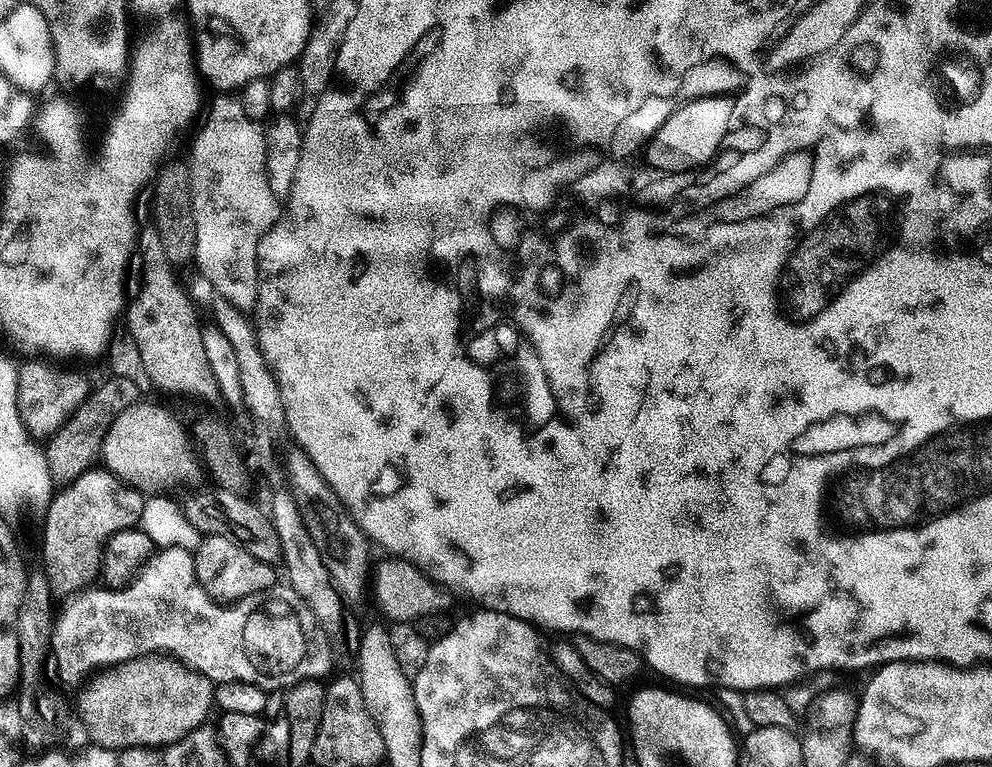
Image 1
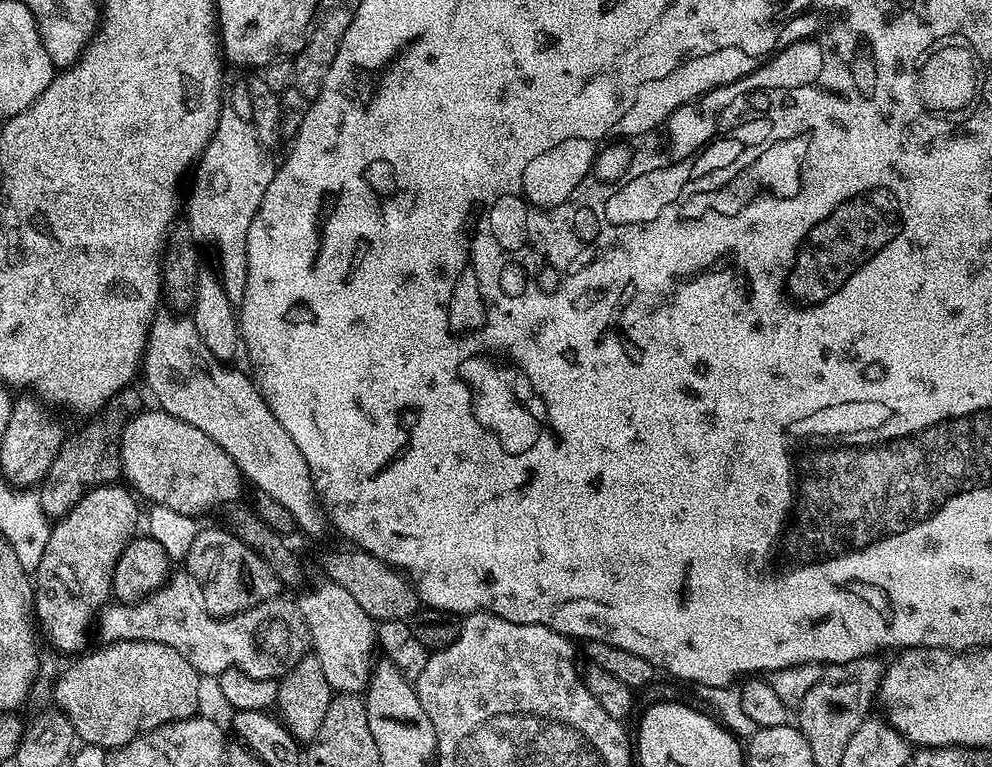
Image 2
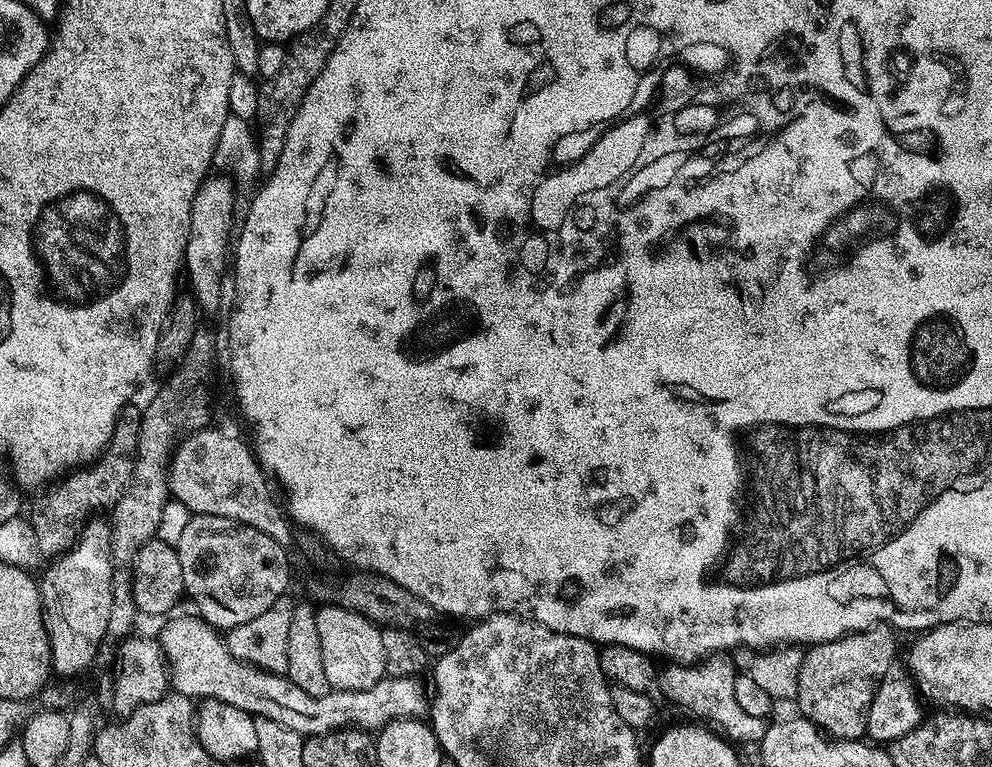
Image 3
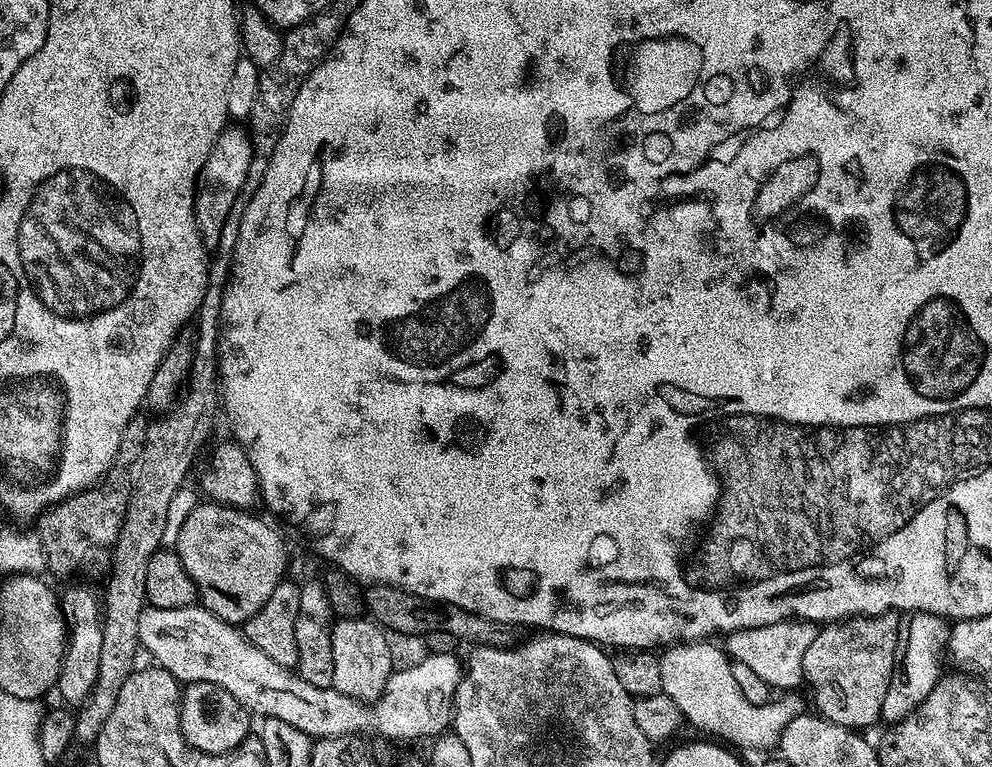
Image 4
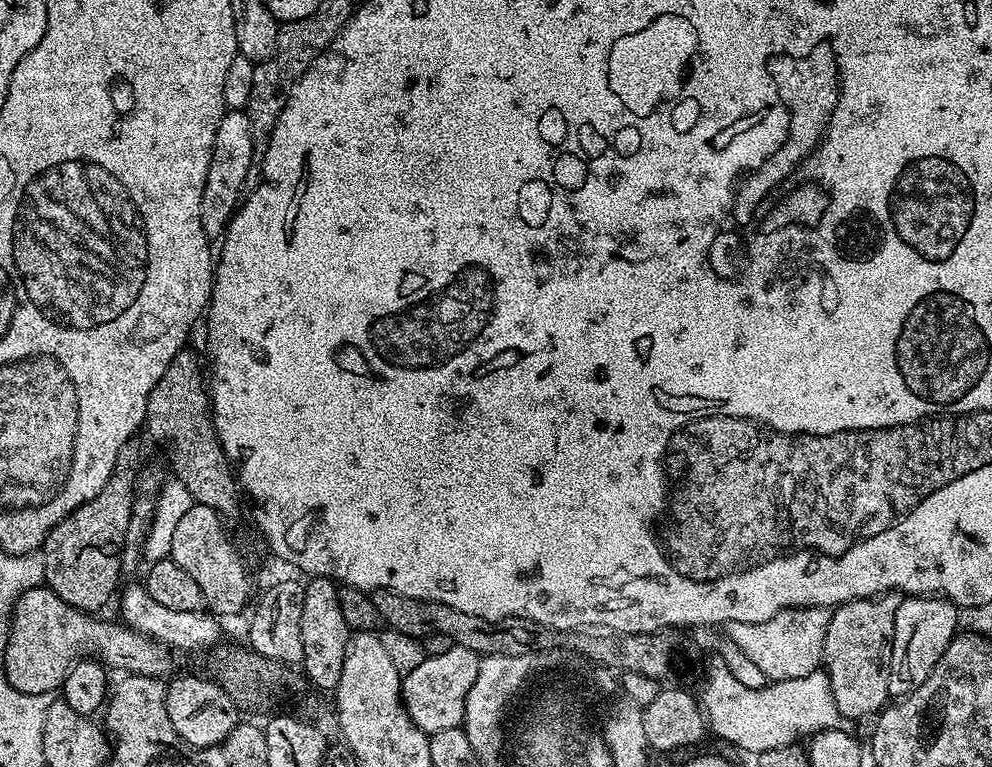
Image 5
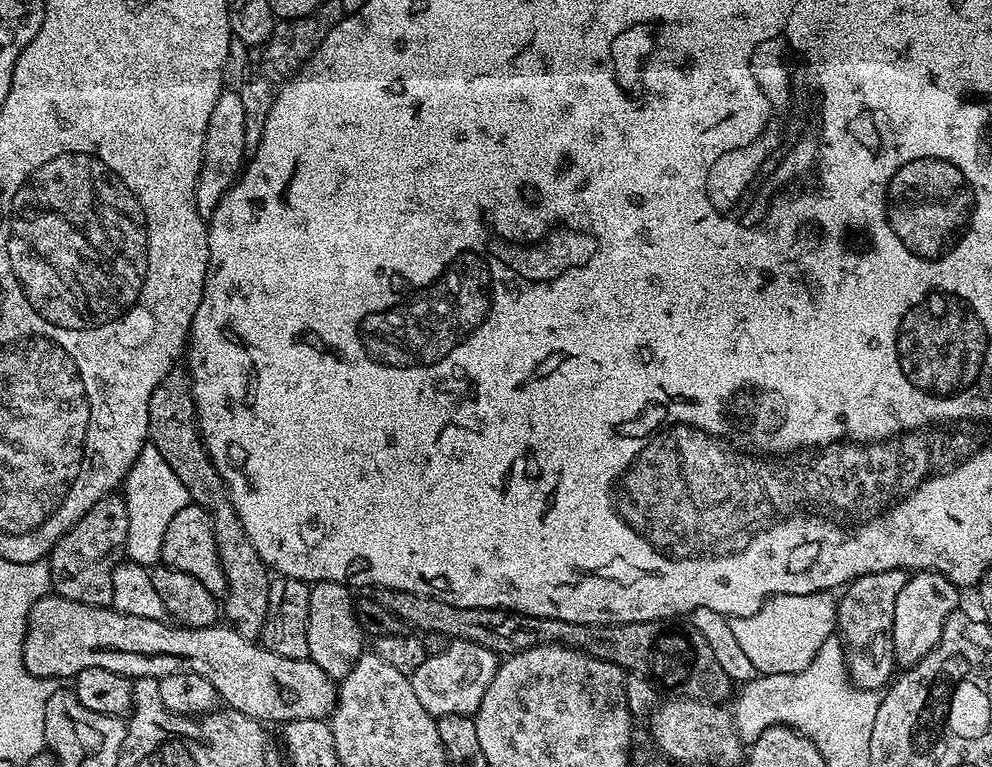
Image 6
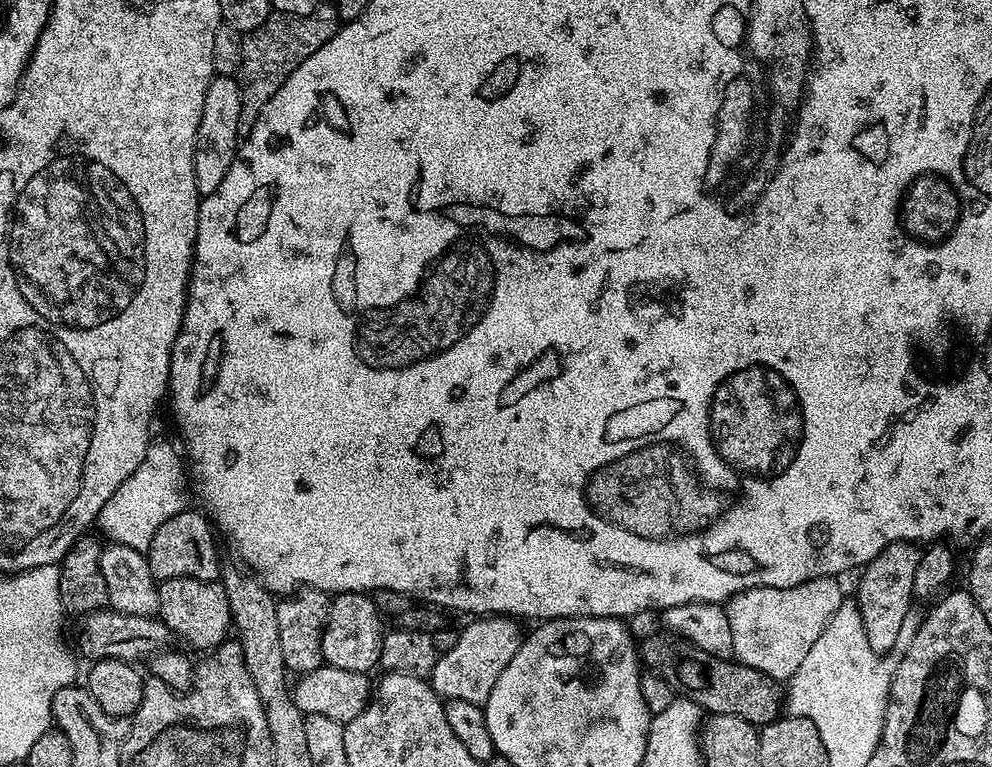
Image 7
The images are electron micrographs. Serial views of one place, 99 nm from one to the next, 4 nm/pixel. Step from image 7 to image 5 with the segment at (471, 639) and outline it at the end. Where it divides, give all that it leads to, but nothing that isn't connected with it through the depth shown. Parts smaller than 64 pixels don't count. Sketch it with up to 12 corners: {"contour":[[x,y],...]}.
{"contour":[[453,647],[402,680],[423,732],[463,725],[481,657]]}

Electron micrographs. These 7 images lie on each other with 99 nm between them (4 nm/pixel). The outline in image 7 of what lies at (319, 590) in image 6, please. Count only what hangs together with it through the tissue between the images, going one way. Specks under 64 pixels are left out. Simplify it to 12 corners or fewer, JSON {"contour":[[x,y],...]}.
{"contour":[[363,592],[331,597],[324,664],[371,673],[386,631]]}

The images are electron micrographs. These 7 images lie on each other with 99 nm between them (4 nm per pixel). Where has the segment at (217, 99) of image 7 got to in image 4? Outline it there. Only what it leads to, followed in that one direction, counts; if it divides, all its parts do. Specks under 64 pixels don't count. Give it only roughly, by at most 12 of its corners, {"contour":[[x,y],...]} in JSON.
{"contour":[[225,127],[196,182],[205,249],[220,244],[252,165],[252,137]]}

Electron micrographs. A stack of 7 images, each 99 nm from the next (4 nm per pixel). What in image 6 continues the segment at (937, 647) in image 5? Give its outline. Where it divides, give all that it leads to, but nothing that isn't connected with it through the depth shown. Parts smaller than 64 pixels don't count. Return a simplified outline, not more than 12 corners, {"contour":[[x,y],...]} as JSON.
{"contour":[[913,572],[894,605],[894,654],[907,670],[942,638],[961,589]]}

